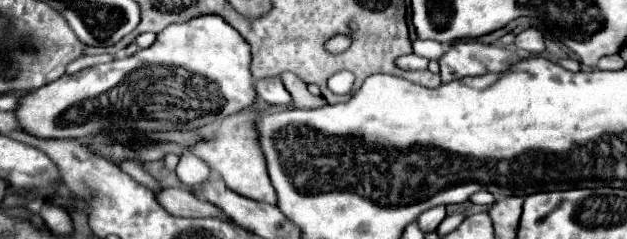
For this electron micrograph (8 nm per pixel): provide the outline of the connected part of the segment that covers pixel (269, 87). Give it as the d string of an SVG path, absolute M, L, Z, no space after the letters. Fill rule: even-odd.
M267 77L255 81L255 91L259 89L259 97L269 105L287 105L291 103L291 95L283 87L279 77Z

